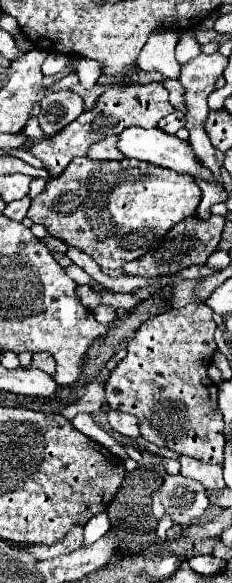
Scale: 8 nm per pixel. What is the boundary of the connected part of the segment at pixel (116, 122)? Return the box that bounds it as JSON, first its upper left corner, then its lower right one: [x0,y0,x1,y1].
[29,83,173,177]

